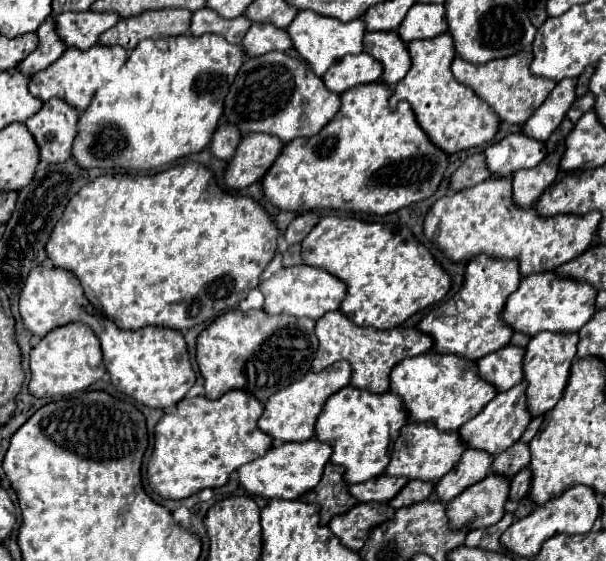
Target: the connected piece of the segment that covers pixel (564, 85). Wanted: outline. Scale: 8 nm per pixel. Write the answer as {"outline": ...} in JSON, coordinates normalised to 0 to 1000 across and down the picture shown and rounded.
{"outline":[[[926,143],[883,203],[863,221],[860,235],[880,250],[899,253],[942,193],[949,178],[949,146],[952,143]]]}

